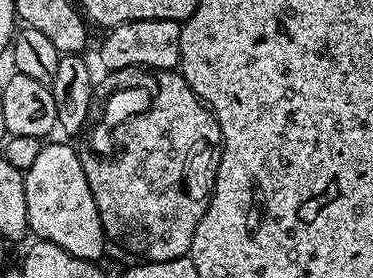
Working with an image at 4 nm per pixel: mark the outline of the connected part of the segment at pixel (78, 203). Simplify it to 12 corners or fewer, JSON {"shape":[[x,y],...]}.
{"shape":[[72,145],[24,171],[30,231],[77,258],[107,239]]}

